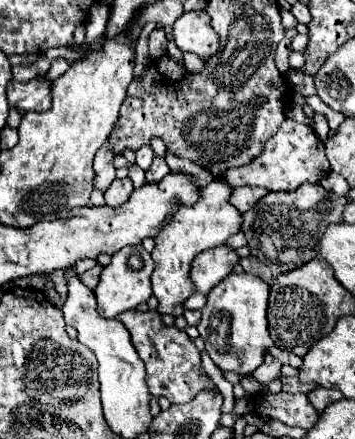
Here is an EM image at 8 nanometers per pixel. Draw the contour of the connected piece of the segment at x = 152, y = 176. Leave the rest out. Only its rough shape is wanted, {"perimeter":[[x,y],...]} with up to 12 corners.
{"perimeter":[[155,157],[147,171],[147,181],[157,183],[167,173],[169,167],[163,159]]}

